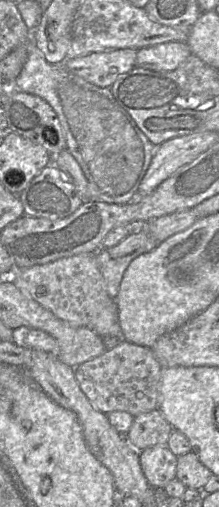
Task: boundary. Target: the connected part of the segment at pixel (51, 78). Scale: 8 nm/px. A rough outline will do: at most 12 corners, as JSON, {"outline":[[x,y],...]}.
{"outline":[[28,29],[17,87],[56,112],[93,201],[126,204],[153,145],[111,89]]}

